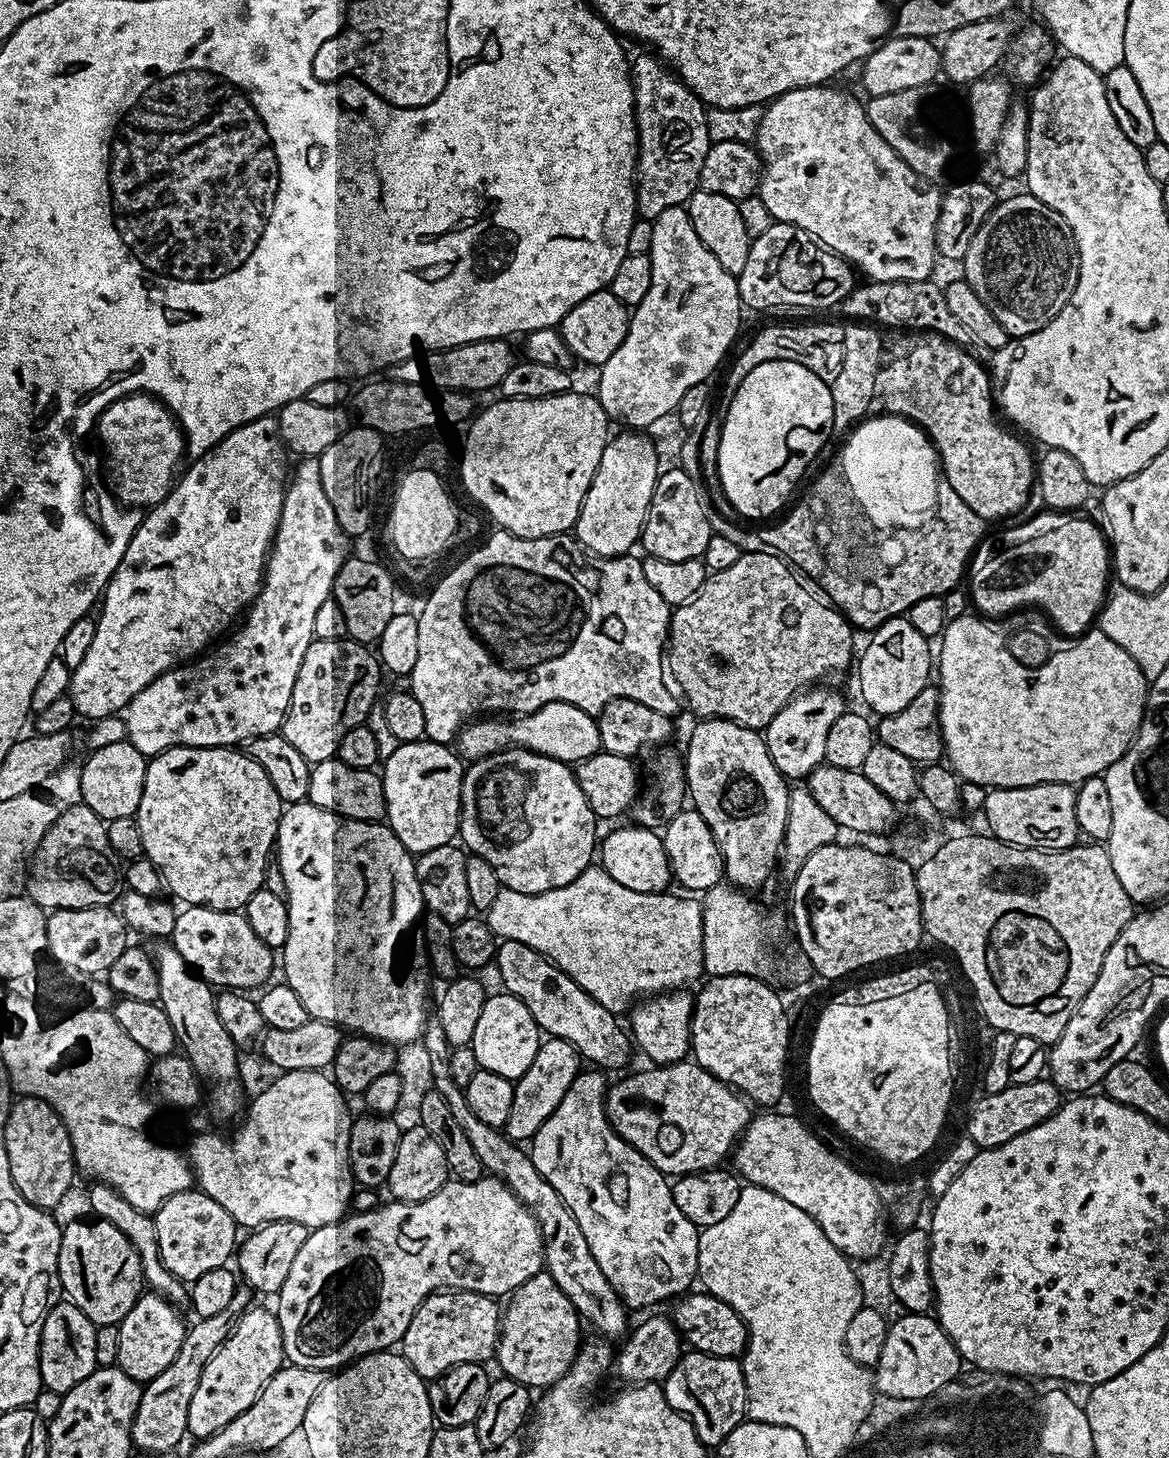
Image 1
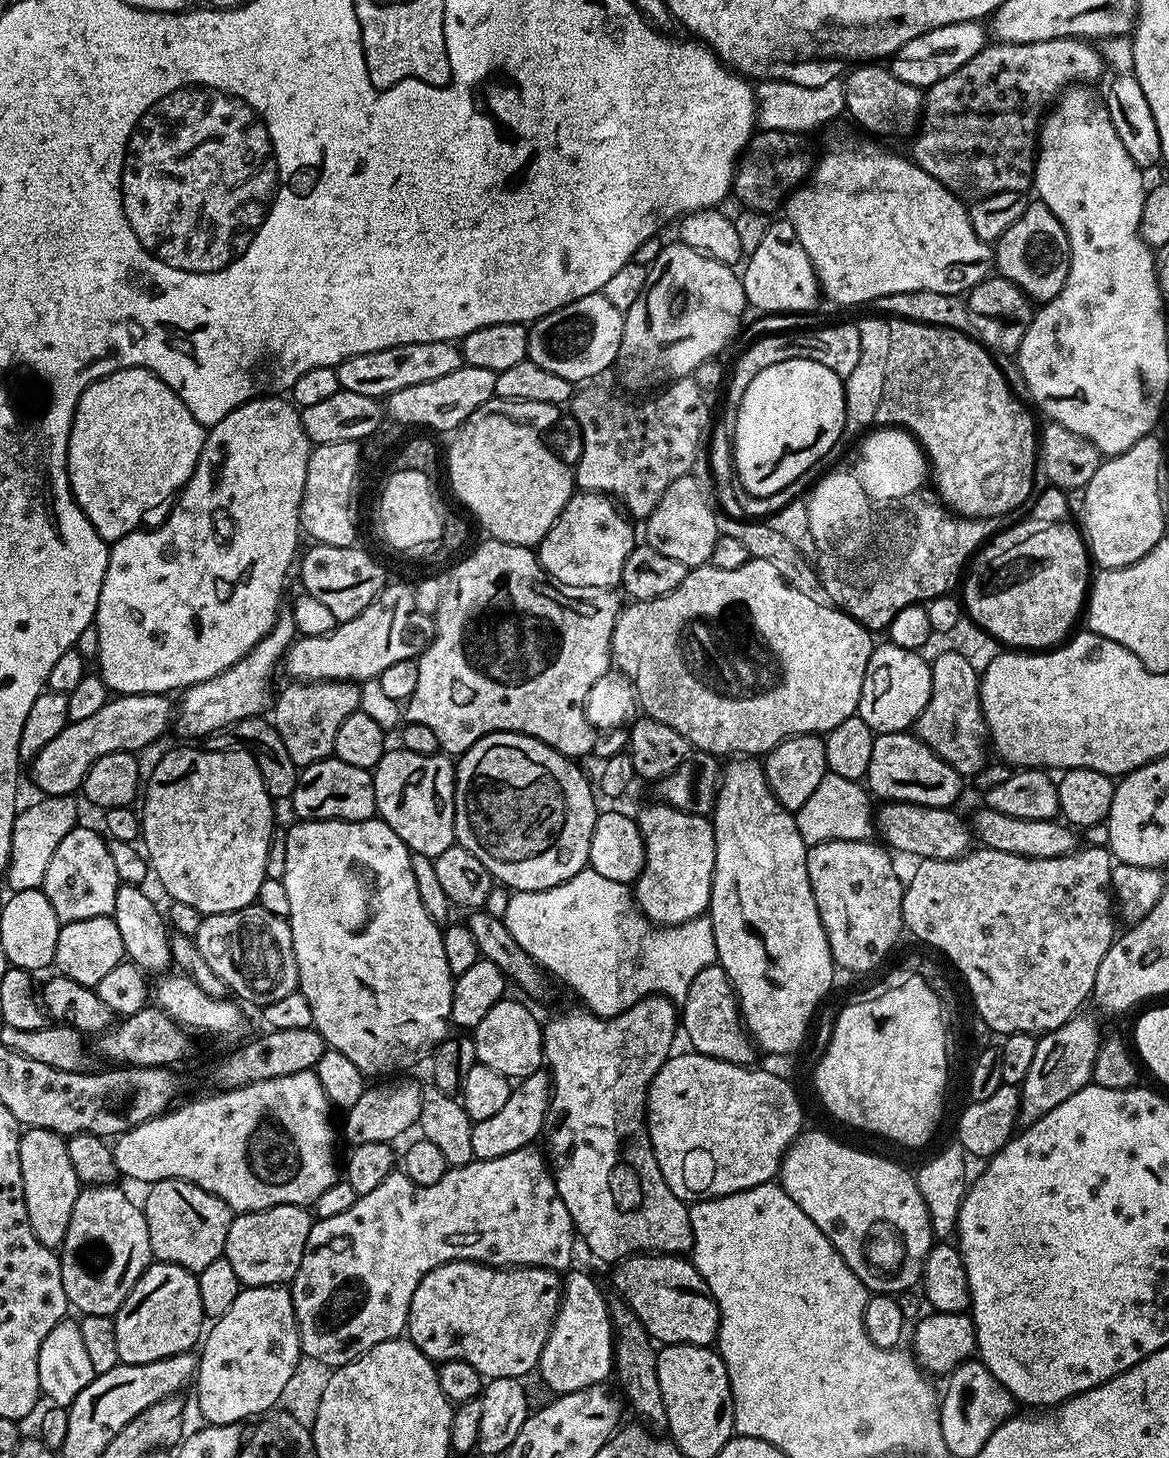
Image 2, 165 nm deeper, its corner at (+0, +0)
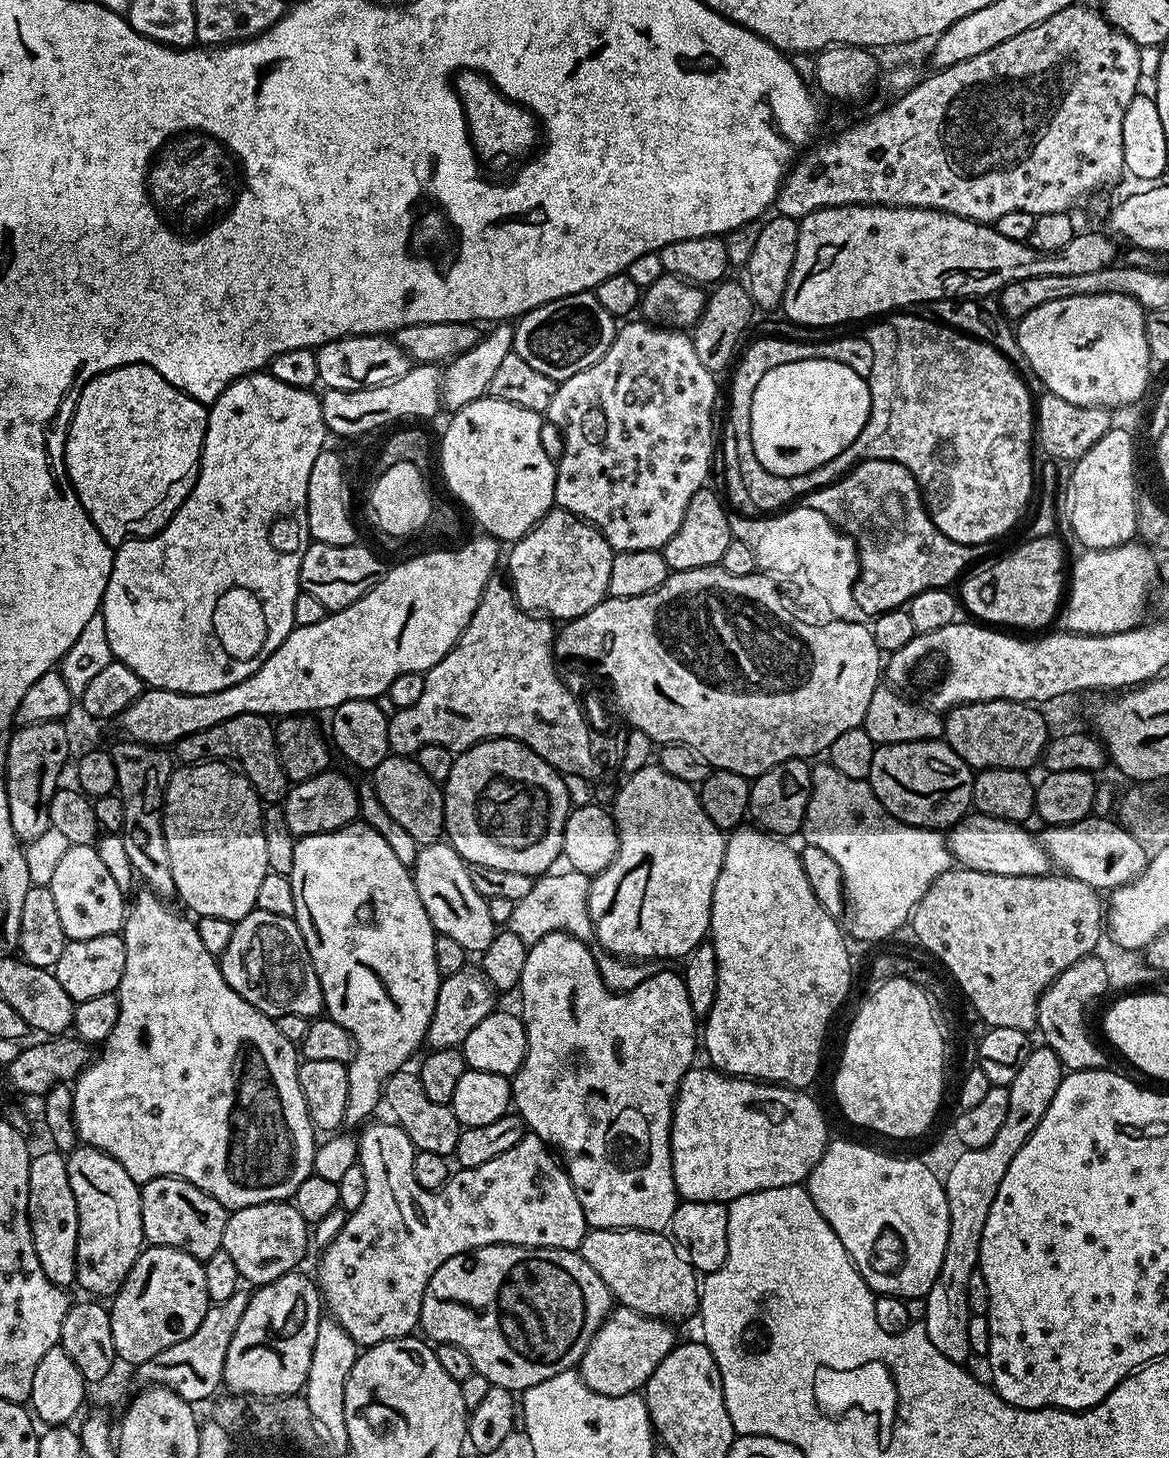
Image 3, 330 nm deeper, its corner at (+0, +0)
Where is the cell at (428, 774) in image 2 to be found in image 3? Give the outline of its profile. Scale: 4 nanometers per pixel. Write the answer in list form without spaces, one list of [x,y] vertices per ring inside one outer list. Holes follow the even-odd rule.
[[[389,754],[377,768],[371,769],[370,783],[375,788],[386,814],[399,822],[414,838],[417,844],[435,844],[444,832],[444,793],[441,785],[436,784],[416,764],[415,759]]]

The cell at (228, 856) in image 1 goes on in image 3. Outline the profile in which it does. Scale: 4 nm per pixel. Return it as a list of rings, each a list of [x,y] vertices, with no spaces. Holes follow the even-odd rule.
[[[219,760],[177,767],[165,787],[163,809],[166,851],[170,854],[170,871],[174,873],[179,903],[184,903],[189,913],[196,912],[197,917],[213,916],[233,922],[253,912],[268,863],[262,801],[244,773]]]

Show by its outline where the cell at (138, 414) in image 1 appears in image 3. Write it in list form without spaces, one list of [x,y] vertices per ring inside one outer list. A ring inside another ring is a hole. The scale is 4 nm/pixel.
[[[148,364],[112,368],[96,375],[81,390],[67,430],[64,465],[76,497],[108,545],[117,548],[126,524],[154,506],[174,480],[184,478],[184,494],[188,486],[196,484],[207,425],[208,408],[178,390]]]

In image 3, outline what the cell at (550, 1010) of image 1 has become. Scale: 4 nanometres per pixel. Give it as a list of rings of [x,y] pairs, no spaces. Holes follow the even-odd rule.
[[[437,842],[423,845],[410,871],[418,898],[422,898],[422,906],[426,906],[426,914],[437,933],[454,938],[454,942],[458,942],[458,946],[462,946],[469,954],[484,953],[496,935],[498,926],[490,918],[487,900],[478,894],[478,890],[474,890],[474,882],[470,882],[468,864],[453,850],[451,844]]]

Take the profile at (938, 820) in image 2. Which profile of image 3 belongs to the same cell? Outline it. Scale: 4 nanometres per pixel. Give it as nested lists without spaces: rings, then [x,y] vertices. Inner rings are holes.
[[[969,814],[957,824],[947,829],[946,839],[952,852],[952,859],[959,867],[969,868],[982,874],[1002,874],[1003,876],[1042,876],[1049,871],[1050,861],[1045,855],[1039,839],[1028,833],[1024,826],[1011,820],[999,820],[993,816]]]

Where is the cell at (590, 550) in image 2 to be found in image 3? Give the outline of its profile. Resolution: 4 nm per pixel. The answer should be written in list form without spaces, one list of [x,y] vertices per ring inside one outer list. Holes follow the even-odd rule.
[[[553,508],[540,520],[536,527],[531,528],[521,540],[511,545],[512,553],[507,553],[508,576],[512,593],[516,596],[516,603],[525,612],[543,614],[556,622],[567,622],[575,616],[586,614],[598,602],[608,596],[610,582],[610,566],[613,551],[610,542],[606,542],[603,532],[594,524],[588,524],[582,518],[570,514],[565,508]]]

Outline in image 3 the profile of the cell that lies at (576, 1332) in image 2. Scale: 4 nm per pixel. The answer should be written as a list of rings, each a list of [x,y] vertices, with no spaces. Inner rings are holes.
[[[617,1307],[600,1325],[584,1357],[580,1359],[580,1379],[590,1390],[607,1396],[626,1396],[643,1389],[644,1383],[658,1370],[662,1358],[676,1347],[678,1337],[667,1320],[653,1320],[651,1316],[639,1316],[634,1310]]]

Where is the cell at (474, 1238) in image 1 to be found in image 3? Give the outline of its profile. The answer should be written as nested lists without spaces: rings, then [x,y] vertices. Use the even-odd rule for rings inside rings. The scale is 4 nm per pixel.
[[[365,1123],[364,1133],[358,1136],[358,1163],[366,1174],[366,1198],[362,1198],[362,1206],[347,1217],[341,1232],[319,1253],[318,1287],[323,1303],[358,1346],[399,1340],[401,1336],[415,1333],[420,1323],[424,1291],[434,1270],[458,1254],[491,1244],[576,1250],[584,1233],[589,1231],[571,1178],[561,1161],[548,1153],[550,1148],[546,1141],[537,1135],[525,1133],[506,1154],[490,1158],[490,1162],[482,1162],[482,1166],[457,1169],[449,1175],[443,1188],[428,1192],[418,1186],[414,1178],[412,1163],[417,1151],[400,1125],[372,1123]]]

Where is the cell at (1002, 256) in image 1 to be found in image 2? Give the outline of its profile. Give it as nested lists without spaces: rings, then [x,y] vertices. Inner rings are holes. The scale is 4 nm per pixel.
[[[1039,202],[1029,203],[1022,218],[1018,218],[1018,222],[1014,222],[1014,226],[1010,226],[994,245],[995,271],[1018,286],[1033,302],[1053,300],[1058,290],[1062,290],[1071,257],[1062,222],[1058,222],[1052,211]]]

